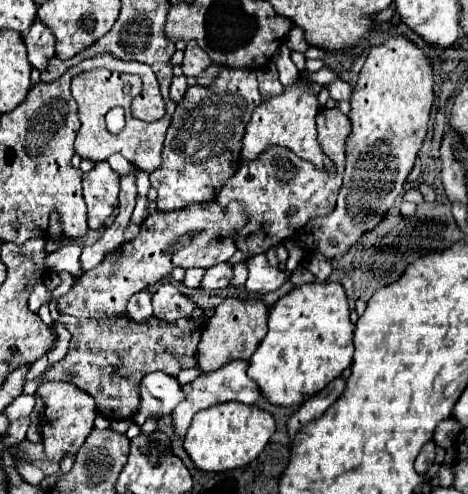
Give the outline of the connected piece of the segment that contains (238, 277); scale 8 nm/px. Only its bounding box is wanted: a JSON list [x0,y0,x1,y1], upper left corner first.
[231,262,248,287]

